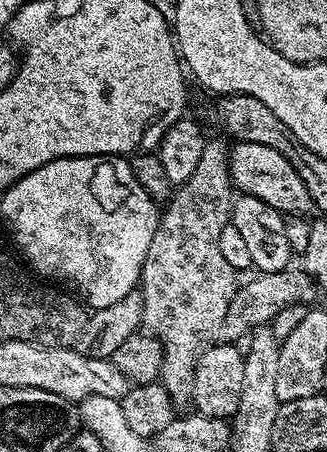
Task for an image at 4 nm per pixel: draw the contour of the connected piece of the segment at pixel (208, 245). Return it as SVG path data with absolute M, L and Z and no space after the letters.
M209 138L205 142L202 149L202 157L198 157L198 169L194 169L194 173L190 173L190 177L184 183L179 184L175 188L171 199L167 200L166 206L163 208L160 216L160 224L154 233L154 241L150 241L150 249L146 253L146 261L140 270L140 281L138 290L142 301L144 302L144 319L143 326L147 328L151 334L155 335L160 340L164 349L164 360L160 366L160 378L158 382L166 389L166 393L172 398L172 402L177 408L184 409L192 403L192 394L194 393L194 373L196 372L196 360L198 358L198 346L196 347L196 330L200 327L200 319L213 319L219 321L226 317L226 309L230 305L230 301L236 296L238 286L238 272L233 269L226 261L226 257L222 257L222 249L218 249L218 237L222 233L222 229L230 221L230 212L232 210L232 201L234 198L234 188L232 186L232 178L228 172L228 153L230 150L229 144L224 144L223 138Z

